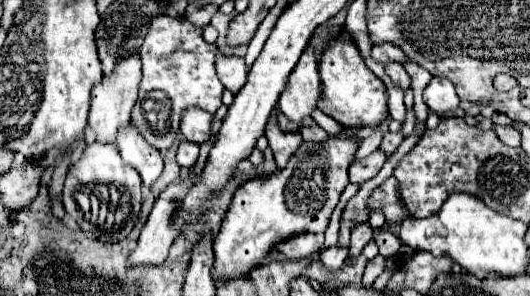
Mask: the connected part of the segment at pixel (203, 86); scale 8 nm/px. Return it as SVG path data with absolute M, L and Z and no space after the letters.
M157 16L149 24L149 32L141 46L143 80L139 84L139 98L131 112L133 124L141 136L159 152L169 150L179 132L181 112L187 106L199 106L207 112L215 112L223 102L223 84L215 74L217 46L203 40L201 28L193 26L187 18Z

